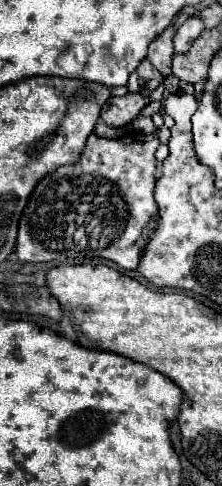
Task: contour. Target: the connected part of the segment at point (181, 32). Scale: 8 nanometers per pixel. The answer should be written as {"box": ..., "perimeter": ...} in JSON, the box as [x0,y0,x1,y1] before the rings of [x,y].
{"box":[174,16,204,54],"perimeter":[[[190,16],[174,34],[174,54],[182,54],[188,52],[188,48],[192,46],[192,42],[200,36],[200,32],[204,30],[204,22],[198,16]]]}

